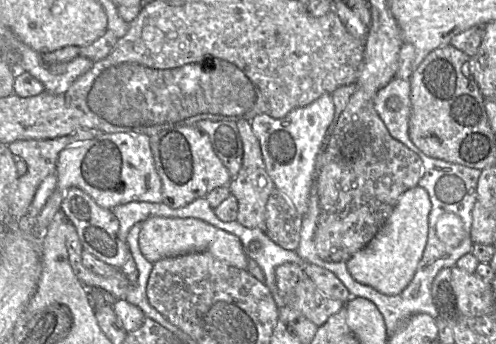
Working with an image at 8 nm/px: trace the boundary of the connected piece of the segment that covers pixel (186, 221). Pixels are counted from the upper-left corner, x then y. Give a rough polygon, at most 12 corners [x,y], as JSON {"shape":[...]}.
{"shape":[[150,217],[139,234],[150,263],[206,252],[239,269],[239,238],[196,218]]}

